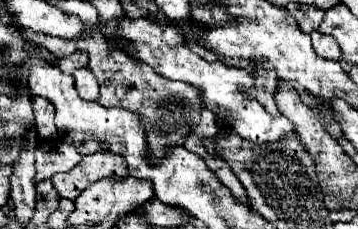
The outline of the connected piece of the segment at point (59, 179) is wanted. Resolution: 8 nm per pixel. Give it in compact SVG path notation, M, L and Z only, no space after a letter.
M95 153L85 155L77 167L73 167L69 173L57 173L53 175L53 185L59 191L61 197L67 197L71 201L81 195L91 183L105 179L105 177L125 177L127 175L127 163L123 157L113 153Z

